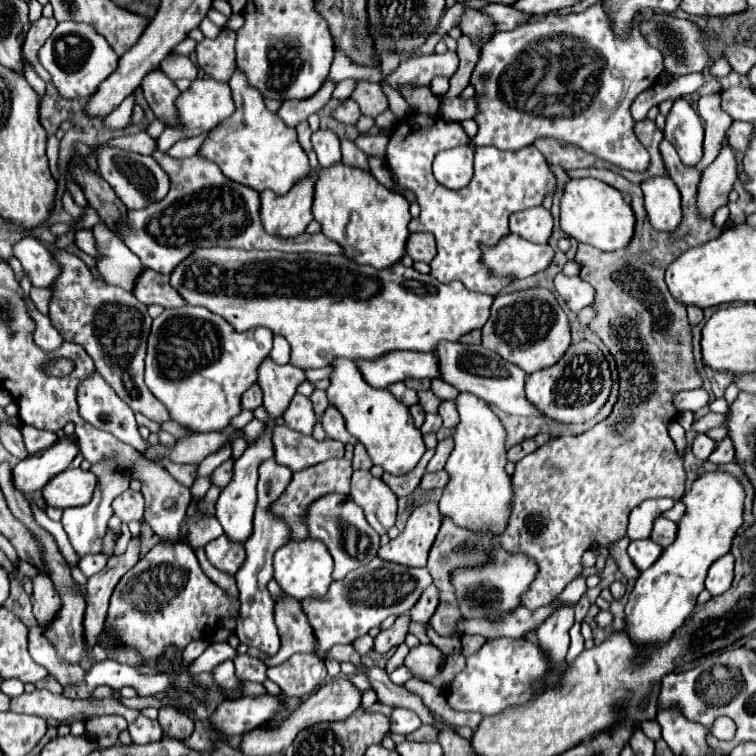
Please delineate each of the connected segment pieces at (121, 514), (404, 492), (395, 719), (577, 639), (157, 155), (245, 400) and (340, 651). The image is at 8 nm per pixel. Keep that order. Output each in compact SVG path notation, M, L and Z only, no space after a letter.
M127 489L123 495L119 495L119 499L113 501L113 511L115 511L115 515L117 515L123 523L141 521L141 519L143 519L143 511L145 511L143 495Z
M433 449L425 451L425 457L417 463L415 471L409 471L407 475L391 475L391 473L383 473L381 479L391 487L391 491L393 491L397 497L407 497L407 495L411 495L411 493L419 487L419 481L421 481L421 477L423 477L425 467L427 467L429 459L433 457L433 453L435 453Z
M393 709L391 713L391 733L409 735L421 727L419 717L407 709Z
M575 622L569 631L570 645L566 655L566 662L573 661L573 657L577 657L584 649L584 638L580 633L581 623Z
M155 151L153 159L163 165L171 179L169 193L159 203L143 207L139 211L129 211L125 221L119 221L111 233L121 237L121 241L141 259L147 269L157 273L173 271L187 255L197 247L239 247L239 249L275 249L285 253L325 253L339 255L341 247L327 239L323 233L309 235L303 233L293 239L283 239L279 235L267 235L259 219L259 193L251 187L231 183L221 175L219 167L201 155L189 159L171 159L169 155Z
M257 383L249 389L249 391L245 391L245 395L241 397L241 405L243 405L243 409L247 409L247 411L255 411L257 407L261 407L261 403L263 403L263 393L261 393L261 389L257 387Z
M337 645L337 647L333 647L329 651L327 657L333 657L337 661L351 661L351 663L355 663L359 667L359 653L355 651L353 645Z

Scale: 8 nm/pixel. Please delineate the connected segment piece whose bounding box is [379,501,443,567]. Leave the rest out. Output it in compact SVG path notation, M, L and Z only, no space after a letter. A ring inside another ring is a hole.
M435 501L419 505L411 513L405 531L379 549L379 557L407 567L425 567L429 549L439 533L441 521L443 515L439 513Z

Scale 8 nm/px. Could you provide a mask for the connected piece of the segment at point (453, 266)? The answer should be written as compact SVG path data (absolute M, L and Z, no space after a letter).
M411 113L397 121L387 143L387 165L401 189L415 193L421 215L411 219L409 231L427 231L435 235L437 255L431 261L431 277L441 283L461 281L467 289L487 295L499 295L509 287L513 277L497 277L483 263L481 245L495 245L509 235L509 215L541 205L547 193L555 189L555 175L545 157L531 145L519 151L501 151L497 147L475 149L475 175L471 183L459 191L441 185L433 173L431 163L439 151L469 143L461 123L445 121L439 115Z

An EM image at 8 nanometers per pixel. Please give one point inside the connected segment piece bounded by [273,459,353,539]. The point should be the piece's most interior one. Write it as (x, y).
(334, 475)

